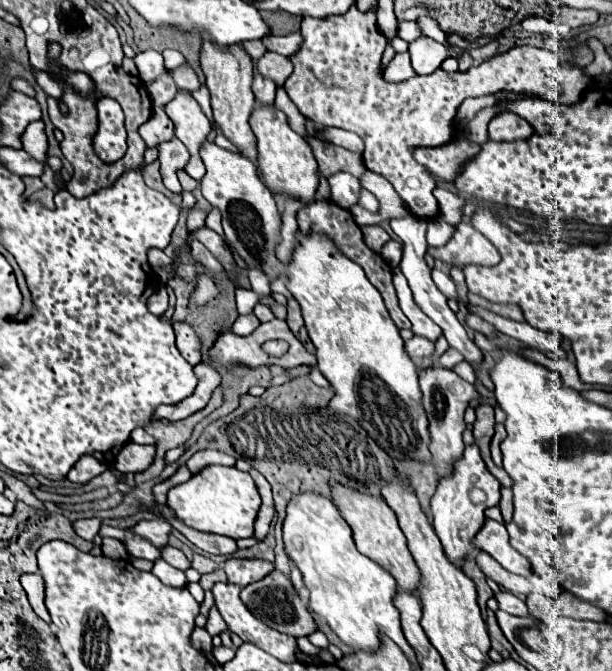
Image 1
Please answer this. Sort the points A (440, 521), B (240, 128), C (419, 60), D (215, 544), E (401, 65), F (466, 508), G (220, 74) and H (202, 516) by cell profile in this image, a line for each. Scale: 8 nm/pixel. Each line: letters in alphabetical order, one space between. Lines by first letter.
A F
B G
C
D
E
H

